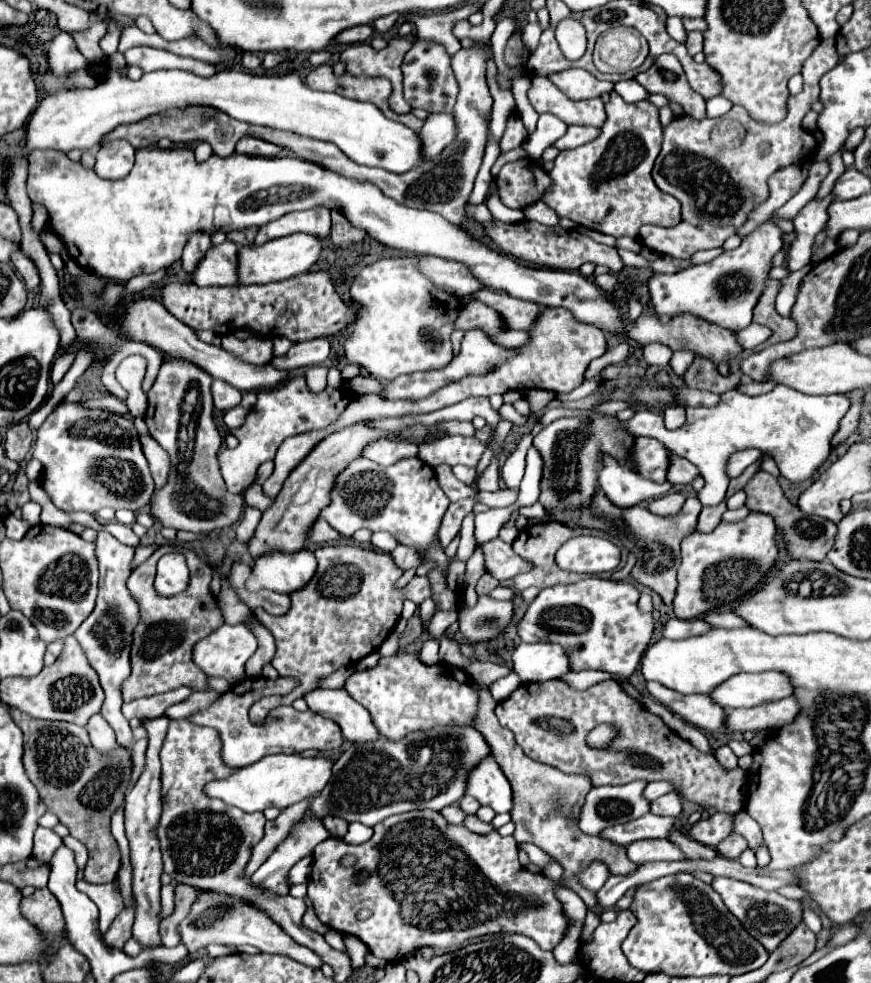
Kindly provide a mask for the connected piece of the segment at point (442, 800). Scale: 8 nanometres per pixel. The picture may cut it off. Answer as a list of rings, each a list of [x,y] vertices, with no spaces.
[[[461,724],[461,726],[435,726],[427,732],[411,732],[411,736],[403,736],[403,740],[387,740],[379,738],[371,744],[355,744],[345,750],[339,760],[335,762],[333,776],[327,782],[327,788],[311,800],[311,812],[323,820],[325,816],[343,818],[347,824],[361,822],[365,826],[375,826],[393,814],[403,814],[411,810],[435,810],[441,812],[443,808],[457,804],[467,790],[467,776],[471,768],[479,764],[479,760],[487,758],[491,748],[483,740],[483,734],[477,732],[475,726]]]

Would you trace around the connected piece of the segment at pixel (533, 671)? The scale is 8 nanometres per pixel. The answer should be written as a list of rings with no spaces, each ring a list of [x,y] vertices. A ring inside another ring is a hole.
[[[519,644],[513,652],[513,670],[523,682],[545,682],[571,672],[571,662],[559,644]]]

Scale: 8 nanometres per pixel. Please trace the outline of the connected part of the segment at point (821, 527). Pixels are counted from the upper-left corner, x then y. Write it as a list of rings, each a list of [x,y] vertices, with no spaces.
[[[757,472],[753,476],[753,480],[749,480],[749,484],[745,486],[745,492],[747,492],[747,502],[745,506],[751,510],[751,512],[763,512],[763,514],[769,514],[773,520],[775,520],[775,526],[777,530],[781,532],[783,540],[787,542],[787,554],[791,558],[805,558],[805,560],[825,560],[827,552],[831,550],[833,546],[833,538],[835,538],[835,532],[837,532],[837,526],[821,516],[809,516],[809,514],[803,514],[799,510],[799,506],[791,504],[781,486],[777,484],[777,478],[767,474],[767,472]]]

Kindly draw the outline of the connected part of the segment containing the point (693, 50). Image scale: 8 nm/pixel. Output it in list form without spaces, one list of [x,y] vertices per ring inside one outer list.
[[[689,32],[687,34],[687,42],[685,42],[687,50],[691,56],[695,56],[697,52],[703,50],[703,34],[701,32]]]

